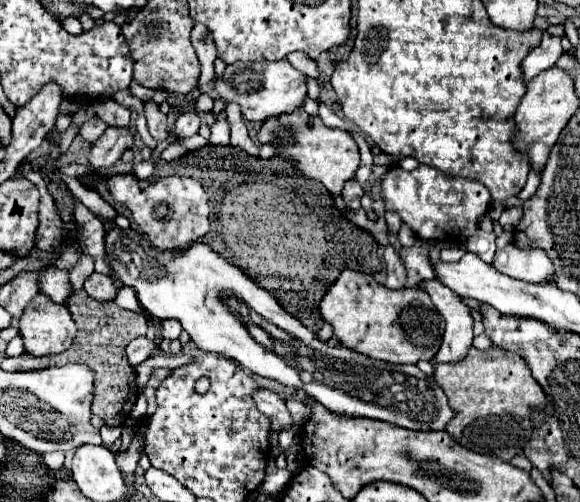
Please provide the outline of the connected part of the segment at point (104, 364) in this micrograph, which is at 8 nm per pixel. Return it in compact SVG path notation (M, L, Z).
M79 290L69 298L69 310L77 324L77 336L67 352L51 358L55 366L69 362L85 362L91 366L95 370L95 402L91 410L93 414L101 416L107 426L121 426L123 418L127 420L139 394L135 386L135 370L127 362L125 346L133 338L147 332L147 318L143 312L123 310L115 302L97 302L85 290Z

